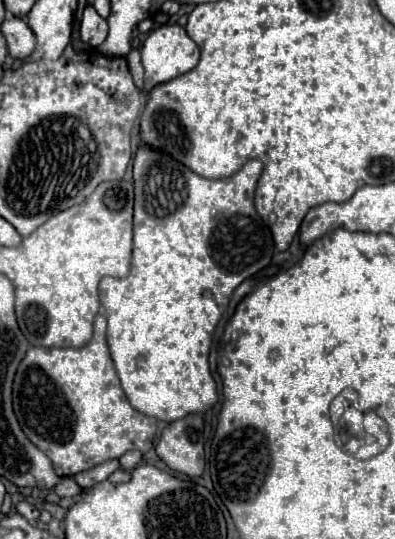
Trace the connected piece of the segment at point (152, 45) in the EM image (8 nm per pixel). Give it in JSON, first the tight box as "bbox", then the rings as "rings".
{"bbox":[141,24,199,90],"rings":[[[165,24],[149,32],[147,40],[141,46],[141,60],[145,68],[145,90],[151,90],[155,84],[173,80],[189,70],[193,70],[199,62],[199,46],[189,38],[183,26]]]}

